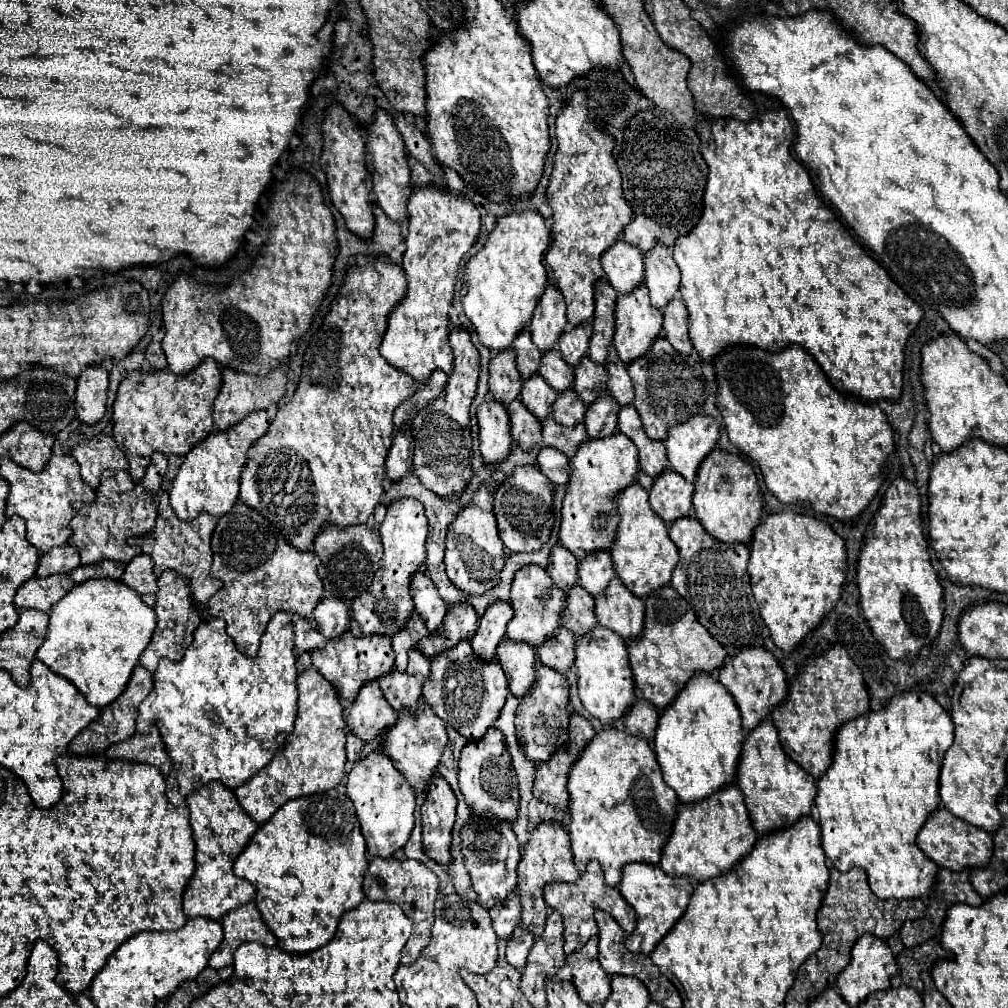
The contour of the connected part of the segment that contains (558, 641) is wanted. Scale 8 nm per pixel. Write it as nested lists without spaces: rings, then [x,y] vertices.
[[[560,626],[552,638],[548,638],[546,642],[542,642],[542,646],[536,648],[538,660],[544,666],[550,666],[564,674],[574,664],[574,646],[576,646],[574,634]]]

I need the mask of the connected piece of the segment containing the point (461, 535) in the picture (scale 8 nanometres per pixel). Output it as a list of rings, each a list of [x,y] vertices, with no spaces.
[[[498,468],[484,480],[478,488],[478,492],[470,498],[470,502],[456,514],[452,524],[448,526],[446,532],[446,574],[452,580],[454,586],[466,590],[468,594],[482,594],[490,590],[492,586],[498,584],[500,570],[504,566],[504,546],[502,540],[498,538],[496,530],[496,518],[492,512],[492,496],[496,486],[504,480],[504,472]]]

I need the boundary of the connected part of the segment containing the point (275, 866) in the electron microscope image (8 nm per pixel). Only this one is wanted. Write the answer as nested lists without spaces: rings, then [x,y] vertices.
[[[336,788],[324,792],[324,798],[316,798],[316,804],[314,796],[288,800],[282,808],[278,808],[270,822],[264,822],[258,832],[252,834],[250,842],[234,862],[234,874],[240,874],[256,886],[256,906],[262,918],[266,918],[270,930],[278,936],[278,946],[298,954],[326,946],[332,940],[342,914],[364,900],[362,878],[366,868],[366,840],[360,832],[354,806],[350,798]]]

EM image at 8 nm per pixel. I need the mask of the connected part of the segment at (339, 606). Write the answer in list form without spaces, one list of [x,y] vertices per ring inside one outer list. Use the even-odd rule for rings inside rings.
[[[326,596],[318,602],[318,606],[312,612],[312,622],[326,638],[336,638],[346,632],[350,616],[348,606],[334,596]]]

